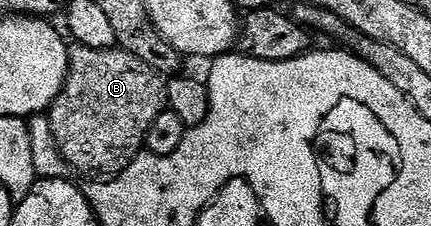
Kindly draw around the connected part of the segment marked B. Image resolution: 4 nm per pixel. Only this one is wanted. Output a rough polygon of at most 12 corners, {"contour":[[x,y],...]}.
{"contour":[[117,46],[70,48],[48,109],[69,167],[140,155],[166,80]]}

